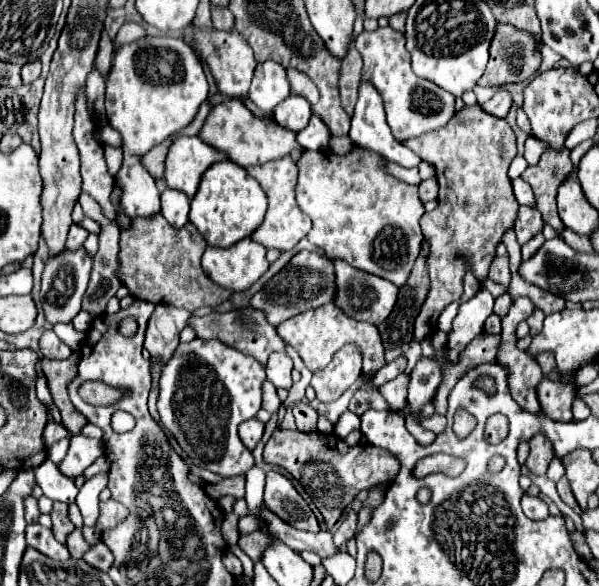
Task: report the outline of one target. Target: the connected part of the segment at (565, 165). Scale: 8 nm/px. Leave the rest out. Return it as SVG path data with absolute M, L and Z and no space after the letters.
M546 151L538 165L528 167L522 173L522 179L532 187L534 197L536 197L536 207L542 213L544 223L556 229L558 235L564 231L564 223L558 217L556 211L556 193L558 187L572 177L574 165L570 159L570 151Z

